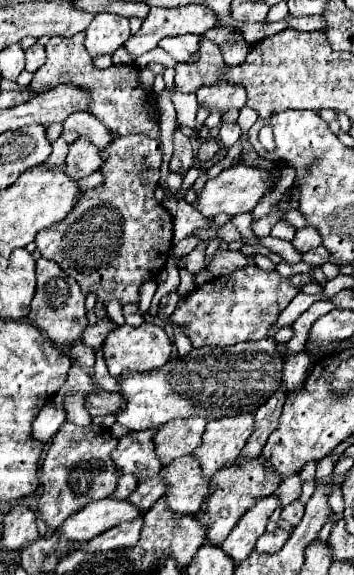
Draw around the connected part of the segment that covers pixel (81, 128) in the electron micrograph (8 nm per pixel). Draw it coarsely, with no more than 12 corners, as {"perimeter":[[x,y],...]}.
{"perimeter":[[89,112],[63,120],[61,138],[69,144],[89,138],[105,148],[109,130]]}

